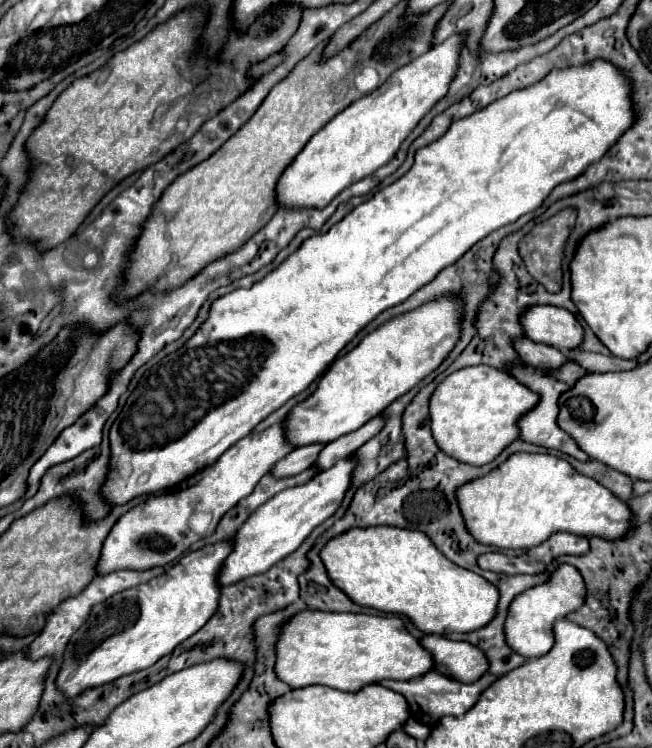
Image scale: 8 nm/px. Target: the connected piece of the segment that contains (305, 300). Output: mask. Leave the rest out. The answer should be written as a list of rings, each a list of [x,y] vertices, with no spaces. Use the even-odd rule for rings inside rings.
[[[597,60],[595,64],[583,66],[583,68],[553,70],[551,76],[545,76],[543,80],[531,84],[531,88],[515,90],[515,92],[507,94],[503,100],[497,100],[495,104],[489,104],[487,108],[451,124],[451,128],[447,130],[445,136],[441,136],[433,144],[427,144],[425,148],[417,150],[413,166],[397,182],[375,192],[367,202],[353,208],[341,222],[331,226],[327,232],[317,232],[311,238],[307,238],[289,258],[283,260],[281,266],[277,266],[273,272],[269,272],[263,280],[255,282],[251,288],[241,288],[241,290],[235,290],[235,292],[229,292],[229,294],[217,298],[209,308],[209,316],[207,316],[205,324],[199,326],[199,330],[185,342],[185,346],[181,346],[177,352],[165,356],[161,362],[157,362],[155,366],[151,366],[143,374],[139,386],[129,394],[129,398],[125,402],[125,410],[121,410],[121,414],[113,422],[113,426],[109,430],[109,444],[111,444],[109,466],[111,468],[109,468],[107,478],[101,486],[103,496],[107,498],[107,504],[121,506],[121,504],[131,502],[133,498],[167,490],[167,488],[179,484],[181,480],[185,480],[187,476],[193,476],[199,470],[215,464],[227,448],[231,448],[237,440],[247,436],[265,416],[269,416],[273,410],[281,408],[285,402],[289,402],[291,398],[297,398],[301,392],[305,392],[309,388],[309,384],[329,368],[329,364],[337,358],[337,354],[345,348],[345,344],[351,342],[357,336],[357,332],[363,330],[371,320],[375,320],[383,310],[407,300],[413,292],[417,292],[421,286],[431,282],[445,266],[451,266],[473,244],[483,240],[493,230],[515,222],[523,214],[535,212],[555,186],[579,176],[579,172],[585,172],[589,164],[603,158],[607,148],[611,148],[611,144],[633,124],[633,104],[631,104],[629,96],[631,96],[631,82],[613,64],[607,64],[603,60]],[[127,450],[131,452],[131,458],[133,458],[131,460],[133,472],[129,478],[121,478],[115,470],[115,464],[117,464],[119,454],[127,452]]]

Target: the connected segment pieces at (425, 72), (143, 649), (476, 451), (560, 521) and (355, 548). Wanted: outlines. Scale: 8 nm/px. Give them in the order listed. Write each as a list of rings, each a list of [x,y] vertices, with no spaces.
[[[449,36],[445,42],[391,74],[381,88],[355,100],[339,112],[339,116],[331,118],[281,174],[275,188],[277,204],[281,208],[325,208],[341,190],[387,164],[415,124],[447,94],[451,76],[455,76],[461,42],[459,36]]]
[[[231,538],[217,542],[217,544],[209,544],[197,552],[189,552],[175,566],[171,566],[165,574],[149,580],[147,584],[117,592],[111,598],[107,598],[105,602],[95,604],[91,608],[89,618],[71,636],[71,640],[63,652],[63,662],[61,662],[57,680],[55,680],[59,692],[67,698],[69,696],[77,698],[81,692],[85,692],[89,688],[97,688],[97,686],[109,684],[121,676],[145,670],[145,668],[153,666],[159,658],[171,654],[183,640],[187,640],[189,636],[199,632],[205,626],[205,622],[213,616],[213,612],[217,610],[217,602],[219,602],[219,594],[221,594],[219,584],[217,584],[217,574],[219,574],[219,568],[223,564],[223,560],[227,558],[229,550],[231,550]]]
[[[469,366],[451,372],[431,394],[429,416],[437,446],[451,458],[473,466],[491,462],[509,442],[519,438],[519,416],[533,408],[539,396],[503,370]]]
[[[515,452],[503,464],[493,468],[487,476],[463,484],[457,490],[457,502],[467,532],[479,544],[489,544],[497,548],[527,550],[547,540],[551,532],[573,532],[589,538],[589,536],[623,536],[623,528],[627,528],[627,508],[623,508],[623,500],[613,496],[605,486],[597,484],[593,478],[579,474],[567,460],[553,454]]]
[[[393,526],[351,528],[331,538],[319,556],[329,580],[355,604],[403,614],[425,634],[473,632],[495,616],[499,592],[493,584],[451,564],[423,532]]]

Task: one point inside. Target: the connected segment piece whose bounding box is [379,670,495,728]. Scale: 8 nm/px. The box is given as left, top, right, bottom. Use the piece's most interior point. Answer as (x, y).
(429, 697)

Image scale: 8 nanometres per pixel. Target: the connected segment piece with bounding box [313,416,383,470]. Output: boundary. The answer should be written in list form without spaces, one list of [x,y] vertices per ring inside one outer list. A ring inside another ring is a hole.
[[[377,416],[375,420],[369,420],[367,424],[363,424],[363,428],[359,428],[359,430],[347,434],[347,436],[341,436],[339,440],[327,444],[327,446],[319,452],[319,456],[317,456],[317,460],[315,460],[313,466],[317,466],[319,470],[331,468],[331,466],[333,466],[335,462],[339,462],[341,458],[351,456],[359,446],[363,446],[367,440],[371,440],[381,428],[383,428],[383,418],[381,418],[381,416]]]

